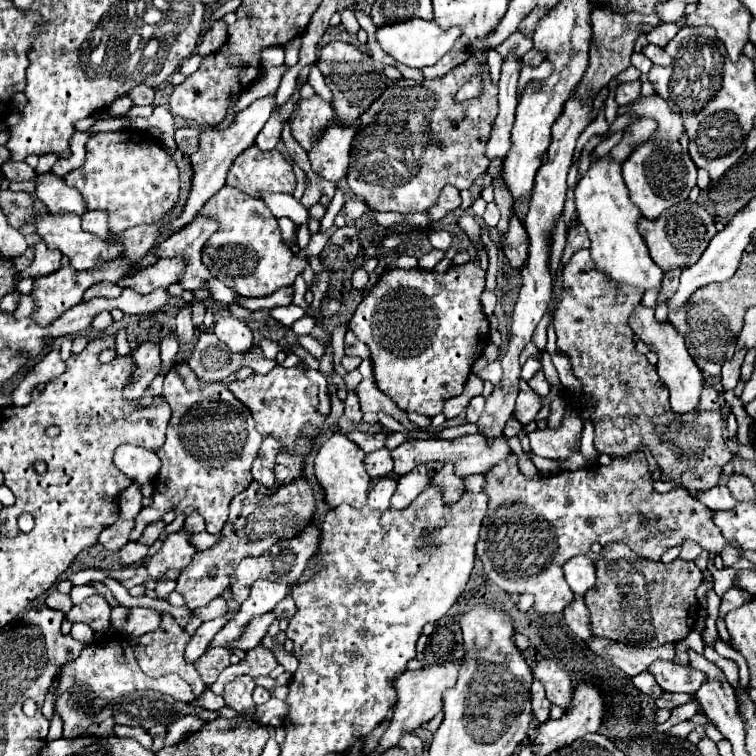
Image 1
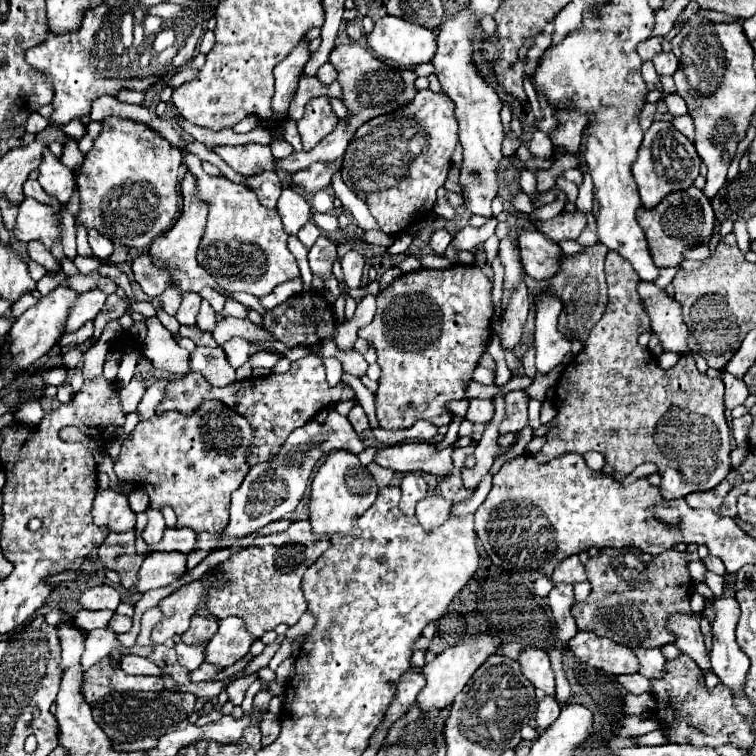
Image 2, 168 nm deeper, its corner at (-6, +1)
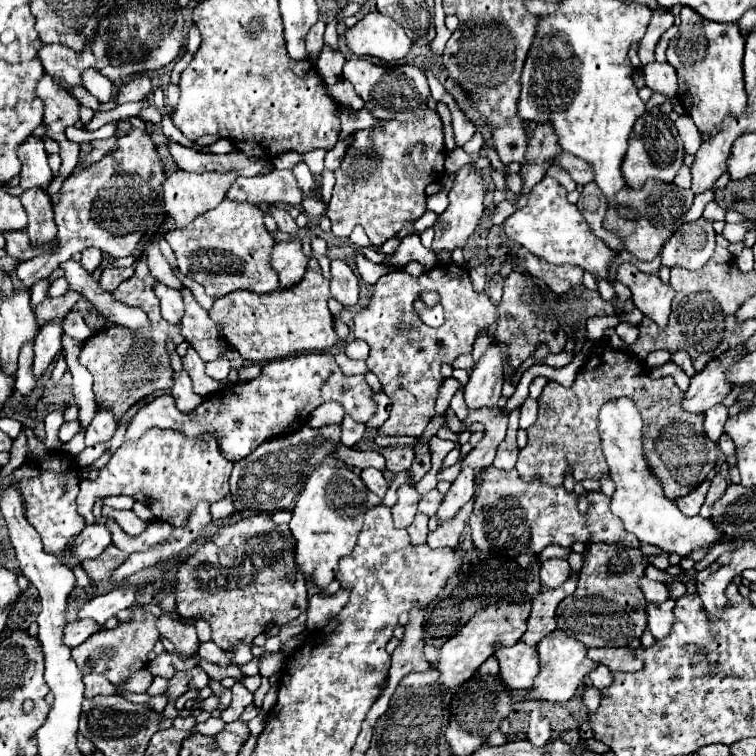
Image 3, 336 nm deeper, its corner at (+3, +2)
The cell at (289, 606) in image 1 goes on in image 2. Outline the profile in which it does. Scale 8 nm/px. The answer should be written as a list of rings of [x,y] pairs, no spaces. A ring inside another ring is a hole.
[[[294,521],[288,531],[260,537],[208,573],[208,611],[218,619],[228,615],[242,617],[258,639],[280,623],[294,625],[306,611],[306,599],[300,589],[302,575],[320,557],[320,553],[328,549],[328,545],[330,539],[314,537],[310,521]]]

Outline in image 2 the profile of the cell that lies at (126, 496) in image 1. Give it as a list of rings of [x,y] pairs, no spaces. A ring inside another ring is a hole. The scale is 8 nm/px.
[[[98,491],[92,507],[94,523],[108,525],[110,531],[126,531],[136,525],[136,513],[130,509],[128,497],[114,491]]]

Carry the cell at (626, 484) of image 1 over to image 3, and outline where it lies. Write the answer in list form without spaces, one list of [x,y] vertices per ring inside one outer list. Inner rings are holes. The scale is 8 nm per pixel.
[[[489,466],[481,472],[481,486],[475,492],[475,508],[471,512],[469,518],[469,526],[471,526],[471,536],[473,542],[479,550],[485,552],[501,552],[501,556],[515,560],[519,566],[527,566],[543,548],[547,548],[549,544],[559,544],[559,546],[573,546],[573,542],[587,542],[589,538],[593,538],[593,542],[607,542],[607,544],[623,544],[623,546],[631,546],[637,548],[639,540],[629,534],[627,530],[623,530],[621,520],[617,520],[617,516],[613,516],[609,512],[609,498],[603,492],[587,492],[591,508],[589,512],[583,516],[577,510],[577,494],[567,494],[563,486],[559,488],[549,488],[545,484],[525,484],[519,476],[517,470],[505,472],[505,470],[497,470],[495,466]]]

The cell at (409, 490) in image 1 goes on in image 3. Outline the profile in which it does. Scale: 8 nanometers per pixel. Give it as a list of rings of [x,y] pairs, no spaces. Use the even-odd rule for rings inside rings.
[[[401,484],[397,490],[397,504],[391,508],[393,512],[393,520],[397,528],[409,528],[415,514],[417,514],[417,502],[421,500],[419,492],[415,490],[415,486],[411,484]]]

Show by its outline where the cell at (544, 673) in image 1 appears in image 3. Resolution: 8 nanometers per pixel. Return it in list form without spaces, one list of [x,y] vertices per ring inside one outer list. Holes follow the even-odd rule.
[[[517,642],[513,646],[493,646],[493,656],[499,662],[499,676],[507,688],[529,690],[539,672],[535,648]]]

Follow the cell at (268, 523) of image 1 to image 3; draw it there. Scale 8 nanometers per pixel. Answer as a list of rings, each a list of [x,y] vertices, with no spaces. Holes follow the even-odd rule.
[[[133,608],[133,620],[129,624],[119,624],[119,628],[115,630],[101,630],[89,636],[89,640],[85,640],[81,646],[73,648],[71,650],[73,662],[83,674],[97,672],[103,674],[113,686],[123,684],[127,678],[133,676],[131,672],[137,672],[147,664],[147,654],[153,650],[159,636],[155,628],[155,620],[157,618],[145,612],[143,608]]]

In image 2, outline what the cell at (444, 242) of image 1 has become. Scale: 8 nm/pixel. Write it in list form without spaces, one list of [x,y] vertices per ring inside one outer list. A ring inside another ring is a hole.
[[[440,229],[440,231],[434,231],[432,239],[430,239],[430,247],[438,253],[438,255],[444,255],[444,251],[448,249],[452,241],[452,235],[446,231],[446,229]]]

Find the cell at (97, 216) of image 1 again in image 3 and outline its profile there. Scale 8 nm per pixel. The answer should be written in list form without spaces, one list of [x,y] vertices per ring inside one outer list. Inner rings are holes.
[[[87,248],[83,252],[83,258],[81,258],[81,266],[87,270],[87,272],[95,272],[101,264],[101,252],[97,252],[97,248]]]

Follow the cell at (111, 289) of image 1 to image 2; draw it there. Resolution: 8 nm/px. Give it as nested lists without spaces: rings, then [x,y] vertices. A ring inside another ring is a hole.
[[[100,289],[82,293],[82,297],[78,297],[78,305],[74,305],[74,309],[70,309],[70,321],[64,329],[64,333],[72,333],[74,329],[82,327],[86,321],[94,319],[102,311],[106,299],[108,299],[108,295]]]

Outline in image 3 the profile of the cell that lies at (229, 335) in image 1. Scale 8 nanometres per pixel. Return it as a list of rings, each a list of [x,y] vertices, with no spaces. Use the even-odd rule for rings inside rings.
[[[221,356],[221,360],[213,360],[213,362],[205,364],[205,372],[209,372],[209,376],[213,376],[213,380],[217,380],[217,382],[227,380],[229,368],[231,366],[229,366],[229,360],[225,356]]]

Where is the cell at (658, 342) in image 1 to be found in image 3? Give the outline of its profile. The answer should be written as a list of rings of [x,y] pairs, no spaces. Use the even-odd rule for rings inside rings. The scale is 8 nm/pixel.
[[[623,262],[617,268],[617,280],[633,294],[633,304],[649,316],[657,326],[667,326],[671,314],[671,300],[675,296],[669,284],[663,284],[657,274],[641,272],[633,262]]]

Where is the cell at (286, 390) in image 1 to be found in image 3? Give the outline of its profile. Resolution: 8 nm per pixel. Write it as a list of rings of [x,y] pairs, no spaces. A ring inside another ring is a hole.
[[[303,352],[265,364],[261,374],[251,382],[227,384],[211,398],[205,398],[205,404],[191,414],[179,412],[173,396],[155,398],[129,422],[125,442],[139,440],[149,428],[169,428],[185,434],[187,438],[205,440],[213,436],[223,456],[237,462],[249,456],[265,440],[299,432],[309,422],[311,412],[329,400],[343,404],[347,414],[363,424],[377,410],[373,392],[363,376],[345,376],[331,352]]]

